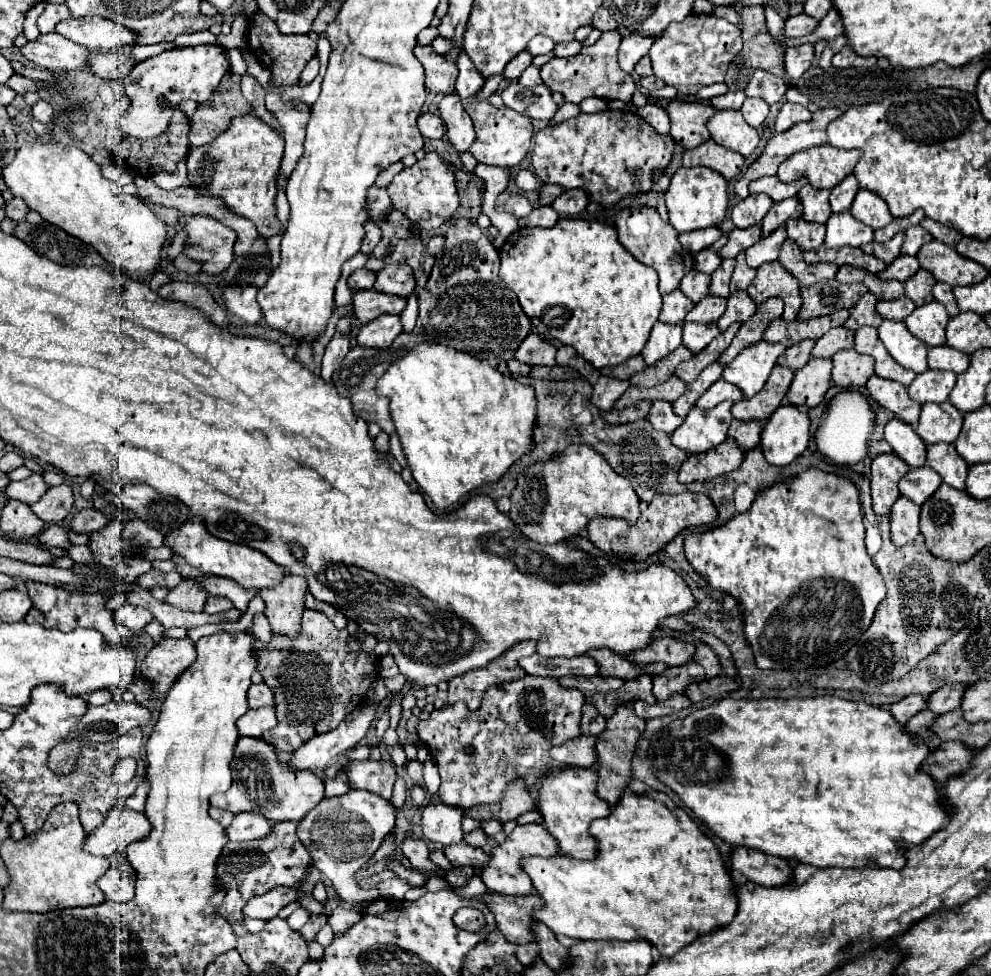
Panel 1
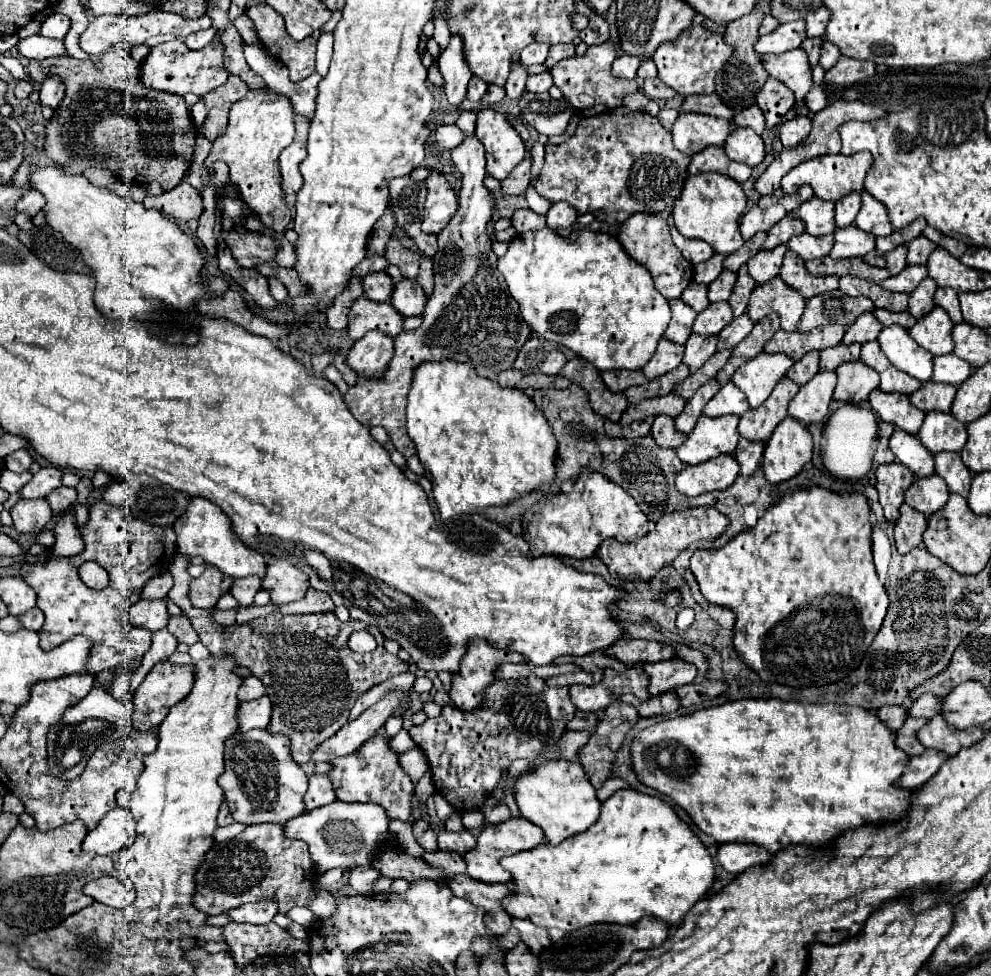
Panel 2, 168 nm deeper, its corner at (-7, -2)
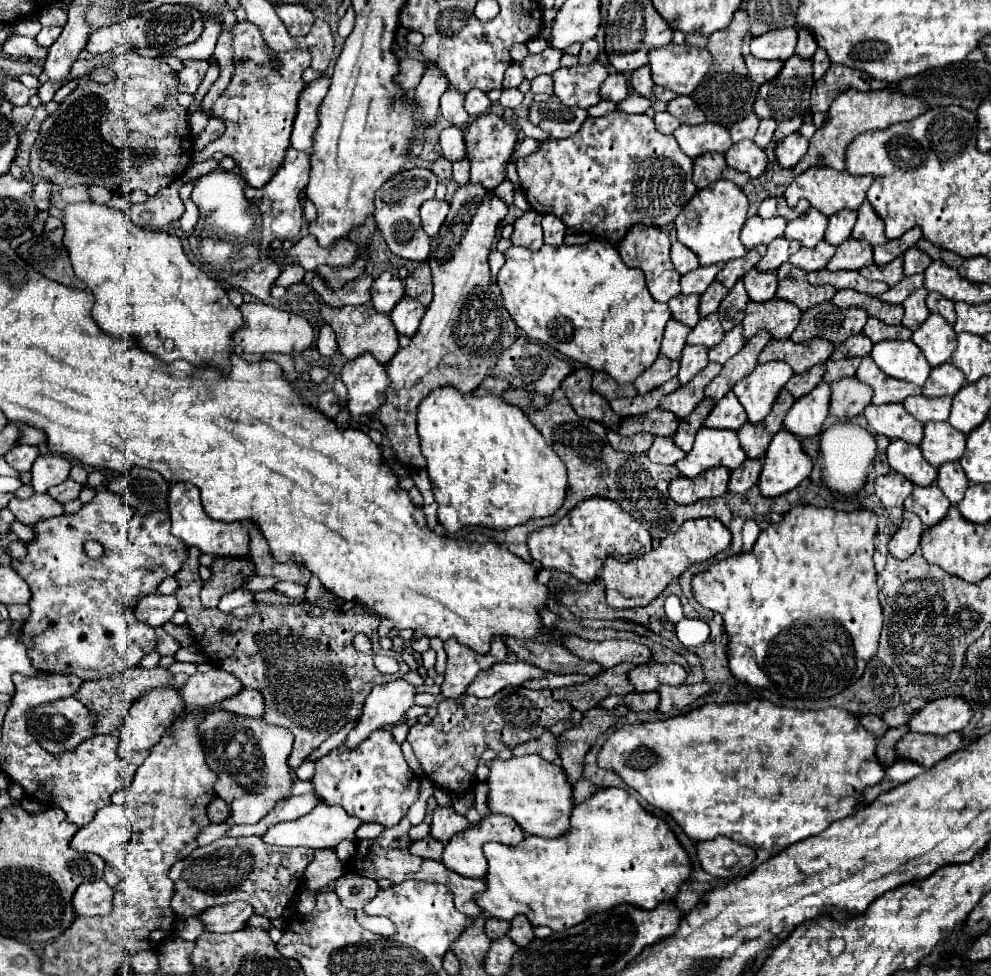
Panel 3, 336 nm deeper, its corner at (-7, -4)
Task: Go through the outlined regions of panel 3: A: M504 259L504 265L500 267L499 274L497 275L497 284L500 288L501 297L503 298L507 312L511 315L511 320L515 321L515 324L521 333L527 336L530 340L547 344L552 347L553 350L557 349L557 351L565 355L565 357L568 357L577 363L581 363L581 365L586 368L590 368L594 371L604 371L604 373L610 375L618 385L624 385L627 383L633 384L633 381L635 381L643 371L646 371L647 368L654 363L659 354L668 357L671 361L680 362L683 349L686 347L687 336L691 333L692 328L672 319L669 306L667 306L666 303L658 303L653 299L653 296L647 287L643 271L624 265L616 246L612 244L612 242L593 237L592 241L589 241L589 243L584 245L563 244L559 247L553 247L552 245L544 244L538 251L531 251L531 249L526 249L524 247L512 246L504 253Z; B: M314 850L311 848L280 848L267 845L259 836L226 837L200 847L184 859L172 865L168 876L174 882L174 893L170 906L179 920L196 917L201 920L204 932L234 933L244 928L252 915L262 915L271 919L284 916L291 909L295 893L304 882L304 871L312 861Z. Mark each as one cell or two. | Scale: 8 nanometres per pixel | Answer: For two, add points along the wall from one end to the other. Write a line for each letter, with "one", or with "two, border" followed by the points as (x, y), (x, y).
A: two, border (671, 319), (664, 326), (659, 345), (660, 353)
B: two, border (254, 913), (246, 902), (234, 900), (230, 903), (216, 904), (208, 907), (197, 916)

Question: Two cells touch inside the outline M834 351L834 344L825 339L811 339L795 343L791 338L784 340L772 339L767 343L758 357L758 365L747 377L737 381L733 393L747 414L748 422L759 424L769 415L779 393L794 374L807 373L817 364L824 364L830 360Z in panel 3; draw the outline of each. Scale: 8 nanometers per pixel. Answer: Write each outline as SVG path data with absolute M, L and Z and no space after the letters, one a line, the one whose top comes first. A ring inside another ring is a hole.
M791 338L784 340L772 339L767 343L758 357L758 364L768 361L784 361L793 369L794 374L807 373L817 364L830 360L834 344L825 339L811 339L795 343Z
M784 361L758 364L751 374L737 381L733 393L747 414L748 422L759 424L769 415L784 385L794 375Z

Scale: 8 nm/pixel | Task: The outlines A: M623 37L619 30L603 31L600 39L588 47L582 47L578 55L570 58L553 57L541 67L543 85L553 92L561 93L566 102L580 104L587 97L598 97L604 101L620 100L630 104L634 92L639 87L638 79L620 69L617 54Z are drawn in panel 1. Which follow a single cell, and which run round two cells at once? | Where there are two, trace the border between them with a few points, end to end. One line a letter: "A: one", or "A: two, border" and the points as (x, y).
A: one

